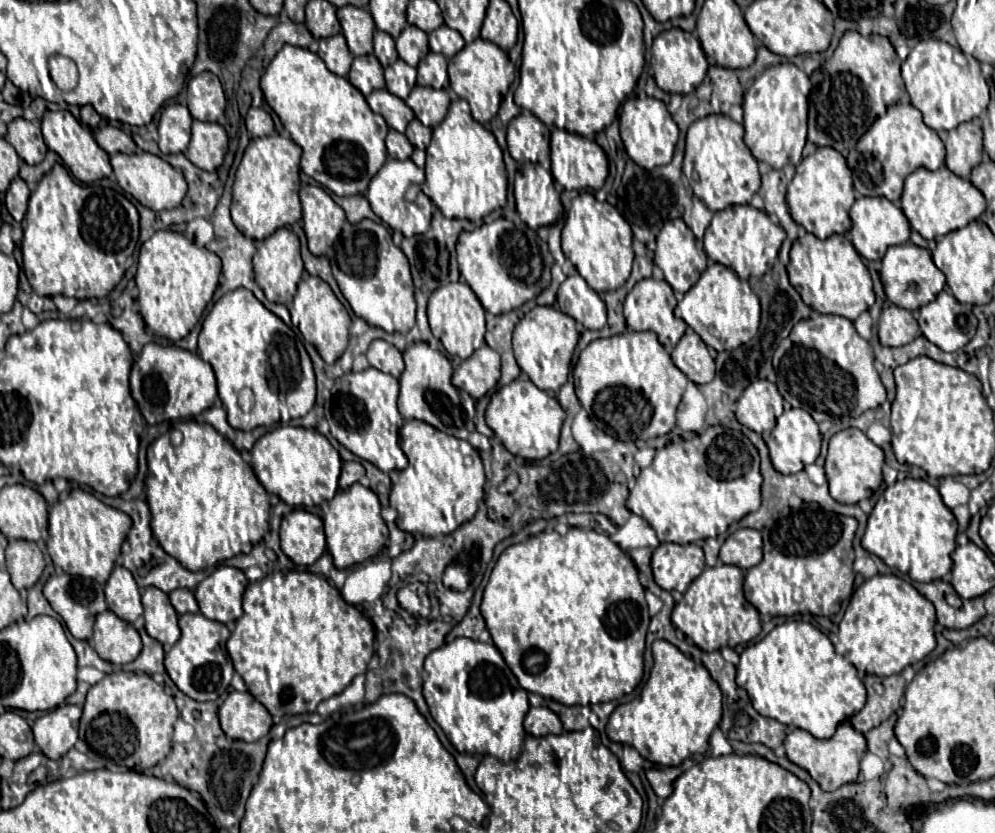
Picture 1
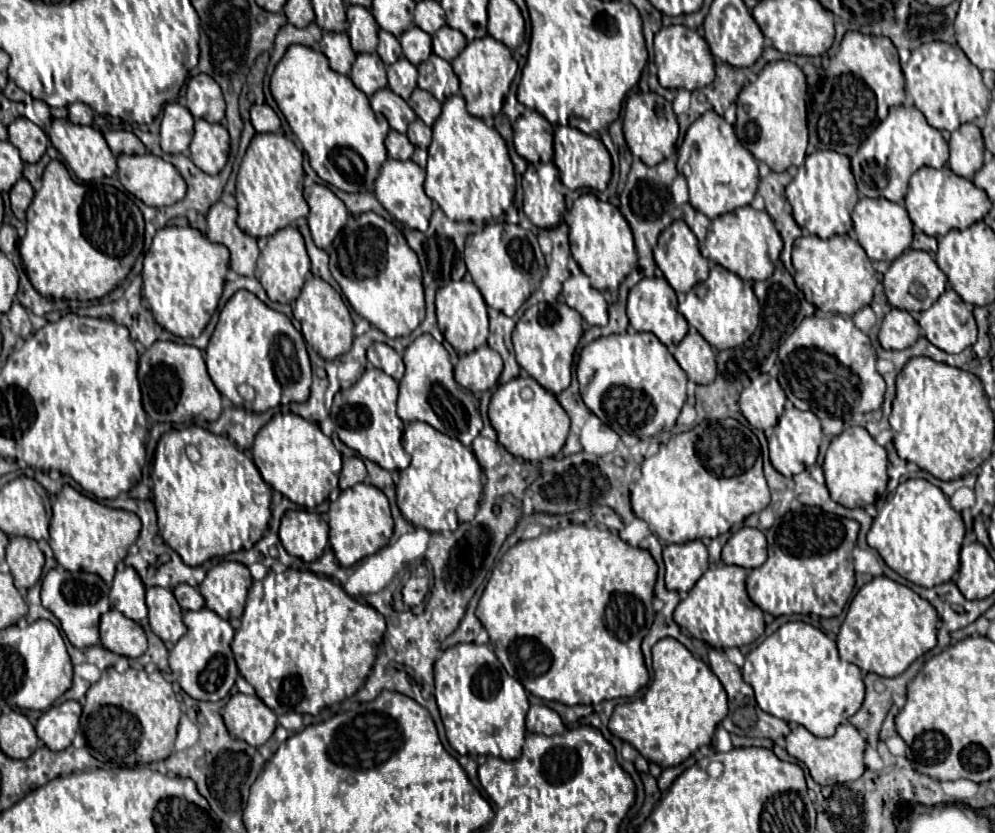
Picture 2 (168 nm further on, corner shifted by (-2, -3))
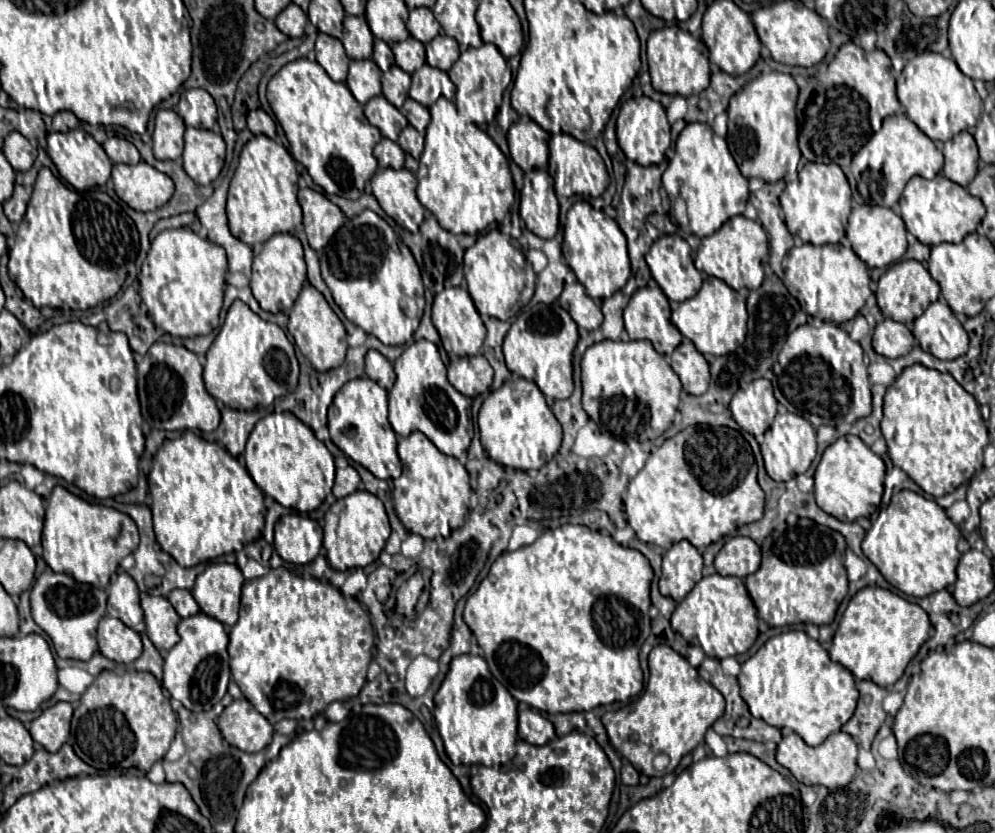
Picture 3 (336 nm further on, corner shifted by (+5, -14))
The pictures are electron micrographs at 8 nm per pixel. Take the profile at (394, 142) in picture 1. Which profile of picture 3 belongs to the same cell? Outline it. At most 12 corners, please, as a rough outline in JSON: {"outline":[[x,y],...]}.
{"outline":[[383,138],[373,156],[379,168],[403,168],[399,144]]}

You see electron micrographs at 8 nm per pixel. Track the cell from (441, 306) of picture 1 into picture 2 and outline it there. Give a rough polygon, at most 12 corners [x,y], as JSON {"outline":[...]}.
{"outline":[[470,281],[436,291],[444,339],[460,353],[486,345],[488,305]]}

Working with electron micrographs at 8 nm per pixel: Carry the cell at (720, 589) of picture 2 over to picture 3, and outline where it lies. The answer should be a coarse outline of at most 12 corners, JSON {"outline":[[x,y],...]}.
{"outline":[[701,578],[671,626],[709,658],[757,640],[741,578]]}

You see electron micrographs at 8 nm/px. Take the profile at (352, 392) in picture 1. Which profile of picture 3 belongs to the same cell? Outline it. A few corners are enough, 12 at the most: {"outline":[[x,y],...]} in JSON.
{"outline":[[347,382],[329,434],[377,478],[402,474],[387,390]]}

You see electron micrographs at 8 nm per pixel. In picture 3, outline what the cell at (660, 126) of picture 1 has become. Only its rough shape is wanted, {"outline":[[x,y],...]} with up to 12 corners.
{"outline":[[629,98],[617,118],[625,156],[659,164],[671,144],[665,108]]}

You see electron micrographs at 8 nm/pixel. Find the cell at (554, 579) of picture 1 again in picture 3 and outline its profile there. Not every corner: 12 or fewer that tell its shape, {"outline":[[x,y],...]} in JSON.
{"outline":[[563,524],[463,618],[547,714],[643,690],[653,568]]}

